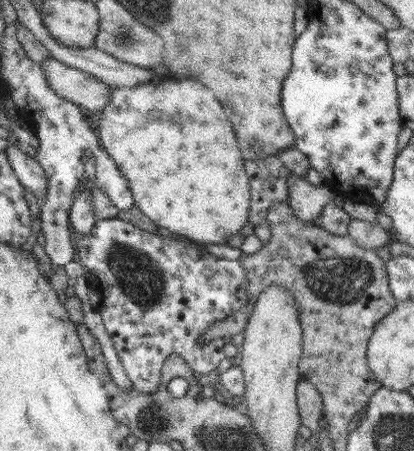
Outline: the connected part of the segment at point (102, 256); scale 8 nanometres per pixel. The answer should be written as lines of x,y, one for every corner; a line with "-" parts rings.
120,215
112,219
98,219
95,224
95,229
92,230
90,235
81,237
79,234
76,234
76,236
78,239
75,257
84,266
85,271
83,275
90,288
94,289
100,298
95,309
101,315
104,327
113,341
126,376
130,379
133,388
135,388
139,394
143,394
143,396
154,396
155,392
157,392
157,388
161,386
161,378
163,378
161,370
163,370
163,363
173,354
177,354
179,357
183,358
185,363
188,364
189,369
193,370
195,373
197,372
203,375
217,370
219,363
226,358
222,349
222,347
225,346
225,339
219,337
212,338
211,340
204,340
204,334
213,323
231,317
233,313
241,310
248,304
246,272
241,261
215,257
191,241
181,241
170,237
164,237
163,235
153,234
147,230
141,230
141,227
137,227
132,223
121,219

